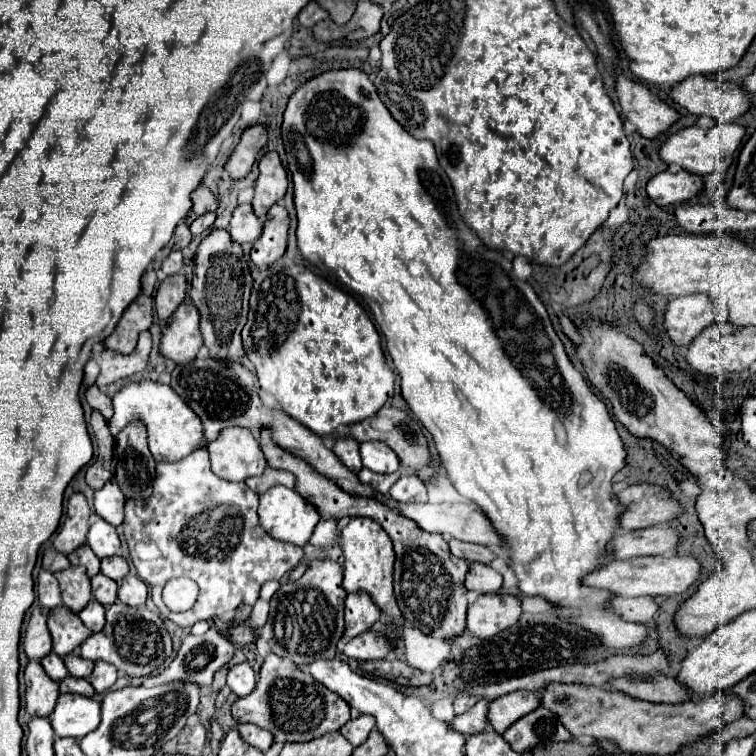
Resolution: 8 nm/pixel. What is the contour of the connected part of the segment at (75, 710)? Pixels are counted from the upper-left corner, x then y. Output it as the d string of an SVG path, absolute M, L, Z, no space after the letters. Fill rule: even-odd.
M65 693L59 695L51 715L51 727L59 737L83 739L99 725L99 703L95 699Z

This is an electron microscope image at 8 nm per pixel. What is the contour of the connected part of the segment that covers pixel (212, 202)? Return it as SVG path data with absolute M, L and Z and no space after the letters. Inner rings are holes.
M199 185L193 193L191 193L191 201L193 201L193 213L199 217L207 211L215 211L217 209L217 197L205 187Z

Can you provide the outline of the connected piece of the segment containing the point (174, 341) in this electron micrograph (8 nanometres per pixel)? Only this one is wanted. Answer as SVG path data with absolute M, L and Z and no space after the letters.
M185 301L165 321L159 353L165 359L171 359L175 365L183 365L191 363L201 347L203 337L199 331L199 311L191 301Z

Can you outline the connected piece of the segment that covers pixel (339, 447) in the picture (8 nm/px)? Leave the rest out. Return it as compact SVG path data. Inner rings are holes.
M339 437L333 445L333 453L341 459L341 463L345 463L345 467L353 469L355 473L361 471L361 455L359 455L359 443L357 441L349 441L351 437Z

